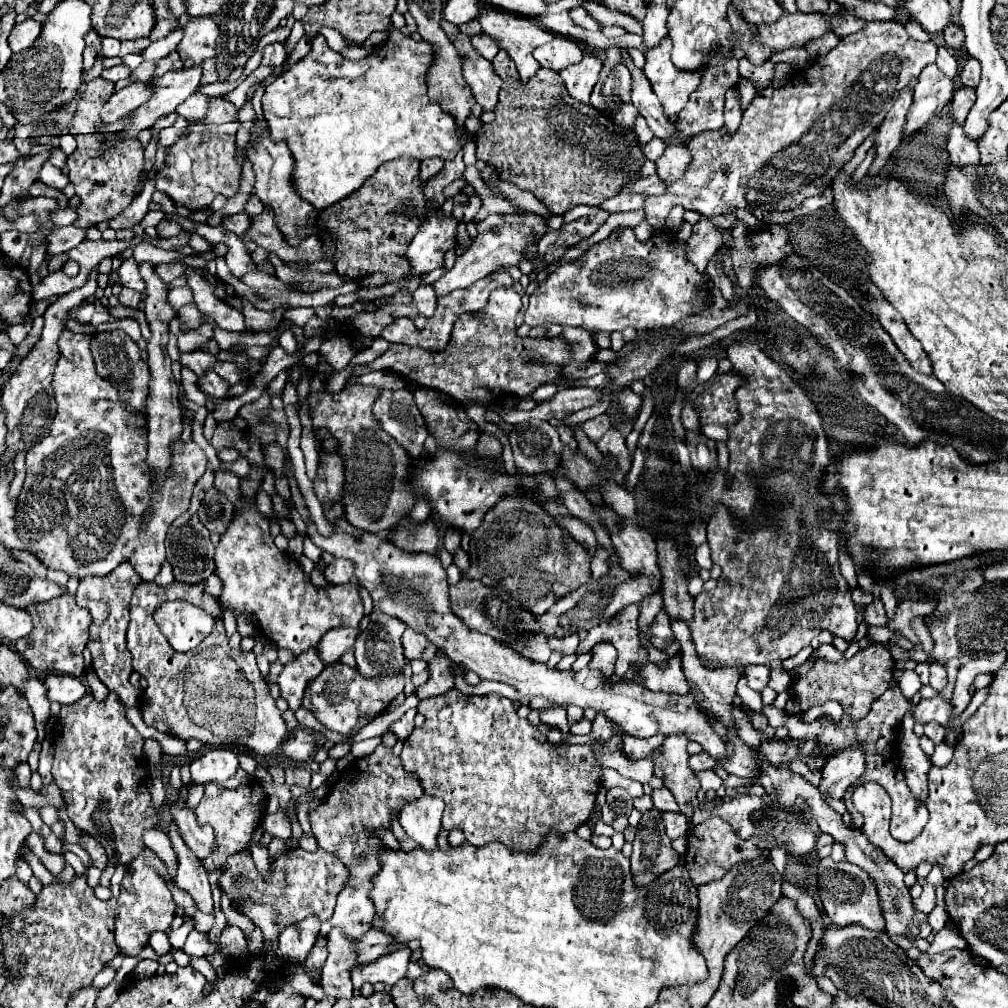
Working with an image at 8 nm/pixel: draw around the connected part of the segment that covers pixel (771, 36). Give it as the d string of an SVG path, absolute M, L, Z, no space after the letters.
M786 13L774 25L758 27L758 41L748 49L752 63L764 63L772 51L784 51L788 47L804 47L810 39L818 39L832 31L830 17L826 13Z

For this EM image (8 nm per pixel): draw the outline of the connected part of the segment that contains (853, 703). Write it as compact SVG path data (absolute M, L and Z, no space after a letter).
M874 643L866 649L860 649L850 659L840 659L836 663L818 659L808 673L798 675L792 681L792 693L796 693L796 701L802 705L802 711L826 701L838 701L846 715L852 715L852 719L864 719L874 699L880 697L884 689L888 689L894 677L894 665L896 661L892 659L890 651L884 645Z

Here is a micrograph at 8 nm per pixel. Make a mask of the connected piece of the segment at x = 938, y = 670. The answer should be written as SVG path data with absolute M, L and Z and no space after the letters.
M930 663L930 685L934 691L942 691L946 687L946 669L940 663Z

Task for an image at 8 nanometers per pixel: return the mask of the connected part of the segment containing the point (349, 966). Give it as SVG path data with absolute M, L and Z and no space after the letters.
M332 929L328 935L328 959L322 969L320 985L324 987L326 995L340 999L340 997L352 997L352 969L358 967L358 963L352 963L356 959L356 939L344 939L344 931Z

